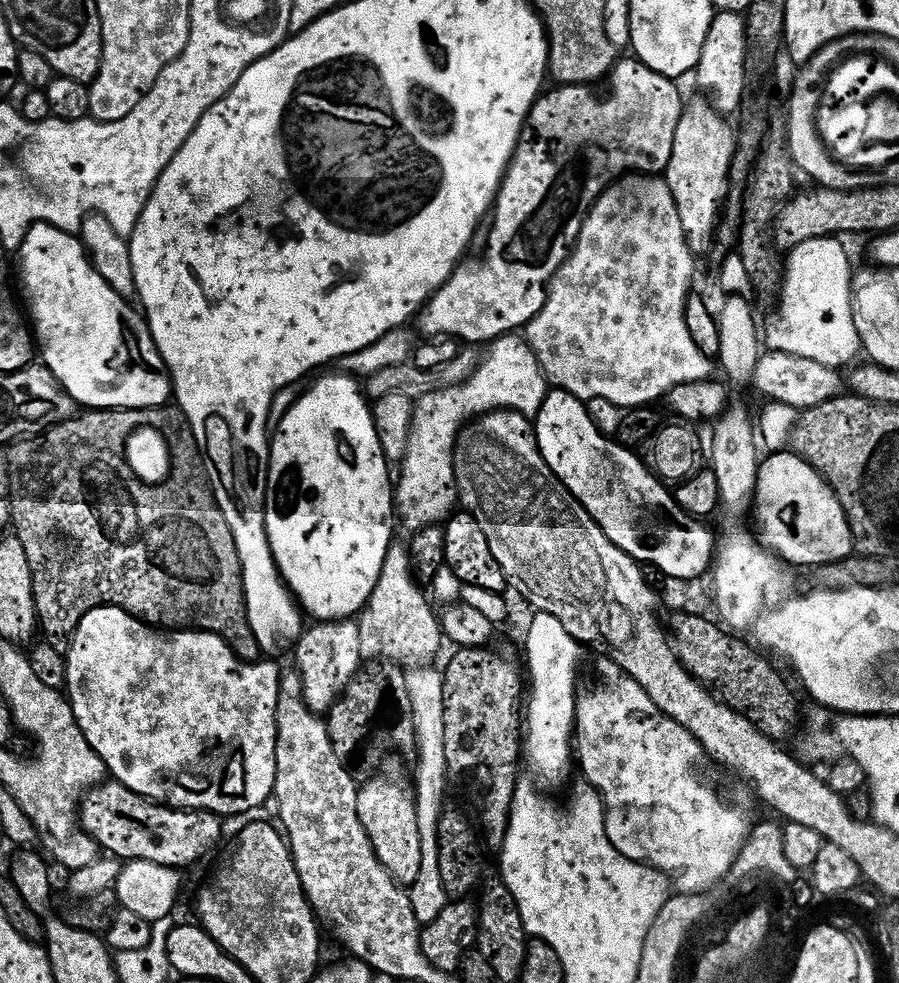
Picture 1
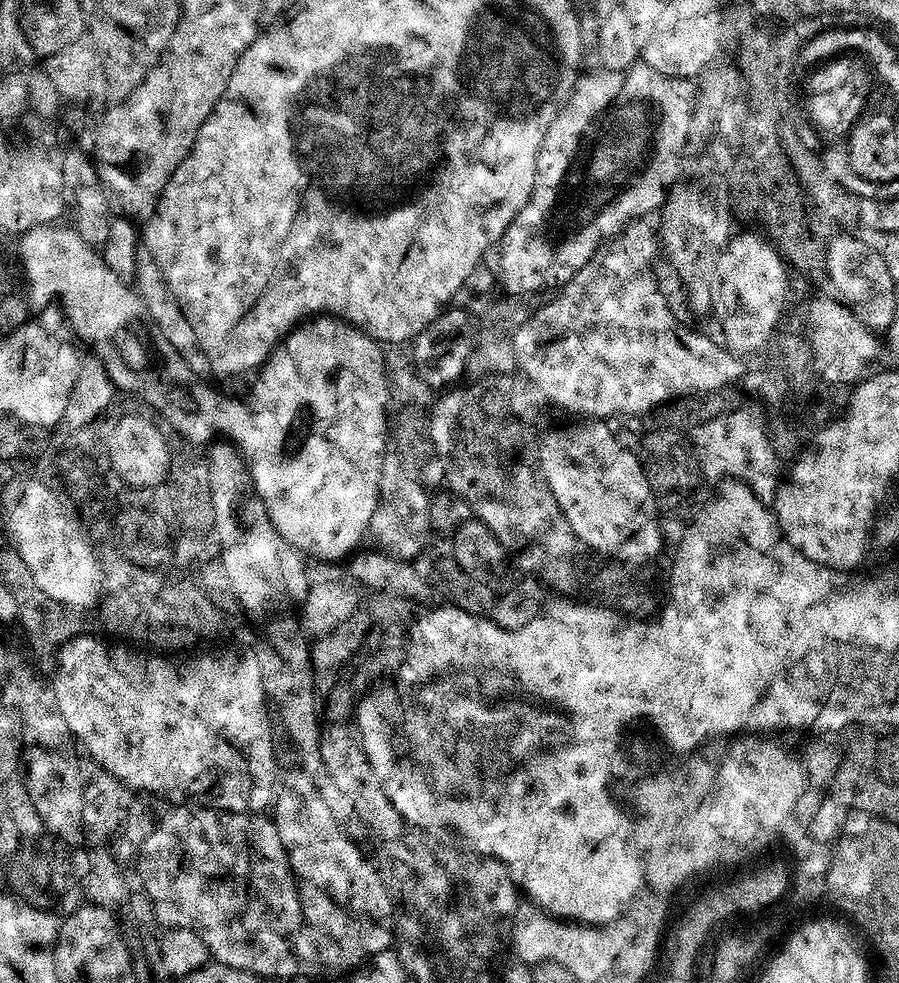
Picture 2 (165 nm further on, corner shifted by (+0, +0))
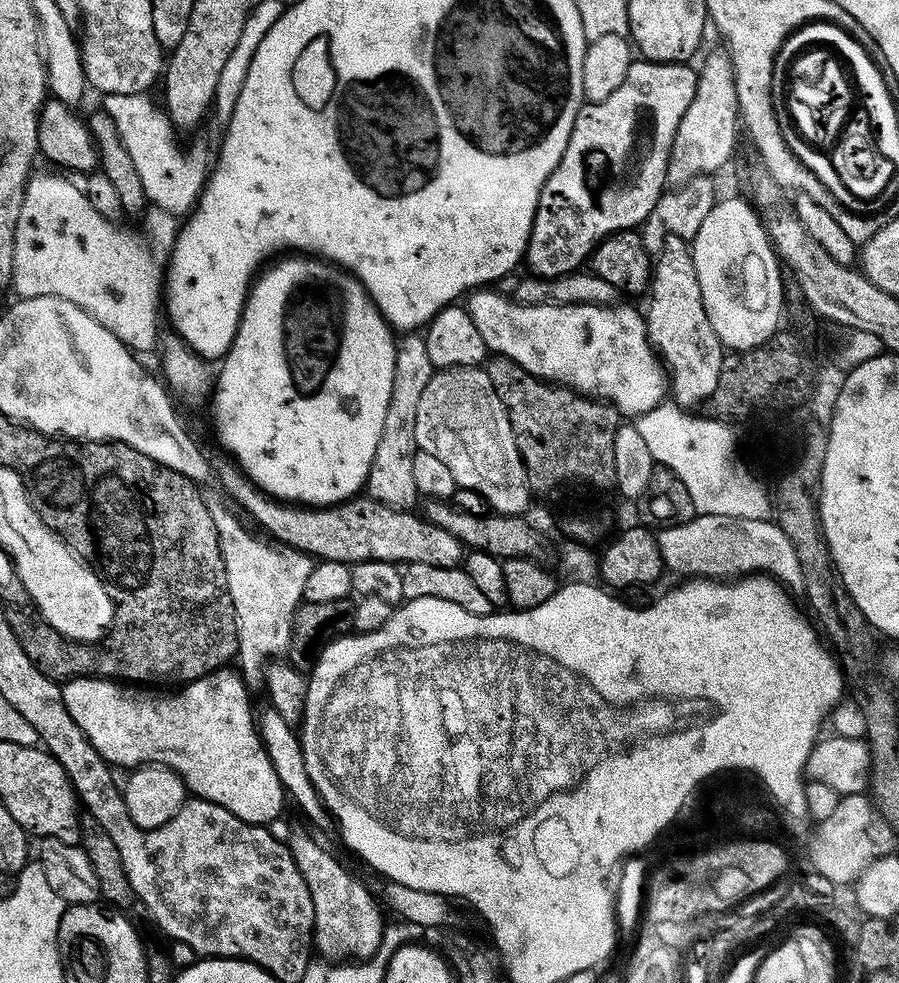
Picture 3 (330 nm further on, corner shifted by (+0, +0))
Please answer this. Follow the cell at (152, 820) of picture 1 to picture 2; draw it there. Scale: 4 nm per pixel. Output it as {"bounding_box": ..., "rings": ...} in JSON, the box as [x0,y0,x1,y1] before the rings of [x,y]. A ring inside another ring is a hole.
{"bounding_box":[22,746,134,847],"rings":[[[30,746],[22,755],[23,779],[28,798],[40,820],[43,829],[52,832],[62,841],[77,847],[101,847],[109,843],[117,834],[122,821],[128,812],[129,806],[134,802],[133,793],[127,785],[116,780],[109,772],[92,757],[79,754],[70,756],[65,751],[47,750],[38,746]]]}

